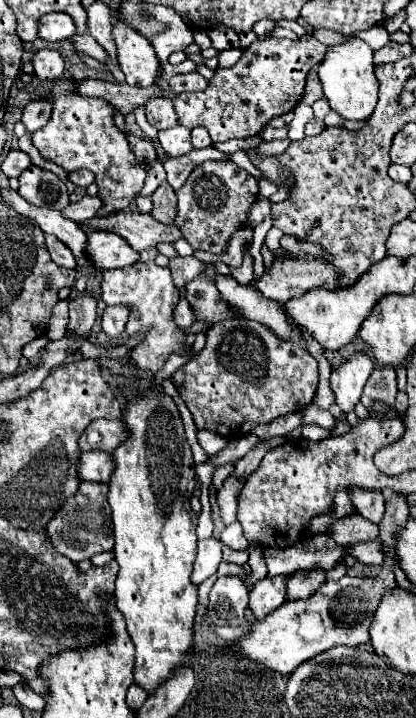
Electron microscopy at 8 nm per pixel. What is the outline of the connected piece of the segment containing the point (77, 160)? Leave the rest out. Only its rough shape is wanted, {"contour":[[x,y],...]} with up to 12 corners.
{"contour":[[53,87],[49,123],[31,141],[65,173],[95,175],[103,211],[131,205],[147,165],[113,107]]}

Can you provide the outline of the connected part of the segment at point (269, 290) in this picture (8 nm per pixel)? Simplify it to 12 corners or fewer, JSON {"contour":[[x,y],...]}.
{"contour":[[281,237],[293,255],[273,261],[255,287],[277,303],[325,287],[339,271],[319,247]]}

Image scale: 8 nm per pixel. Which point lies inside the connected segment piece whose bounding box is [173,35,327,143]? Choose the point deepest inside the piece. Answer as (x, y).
(268, 81)

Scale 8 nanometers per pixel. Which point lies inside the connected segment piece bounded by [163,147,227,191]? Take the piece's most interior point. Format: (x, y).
(178, 168)

